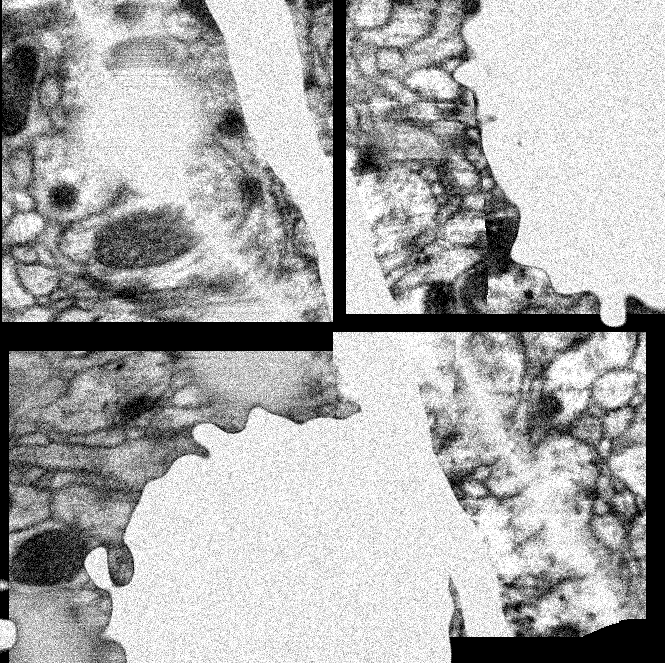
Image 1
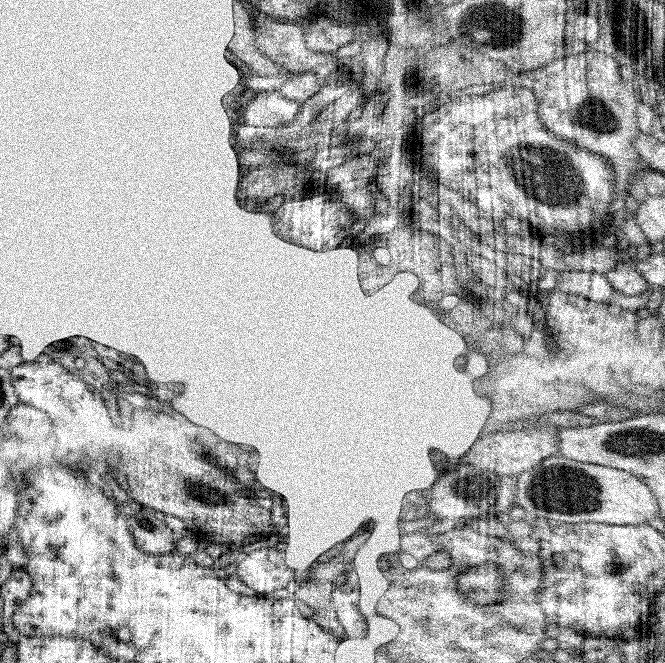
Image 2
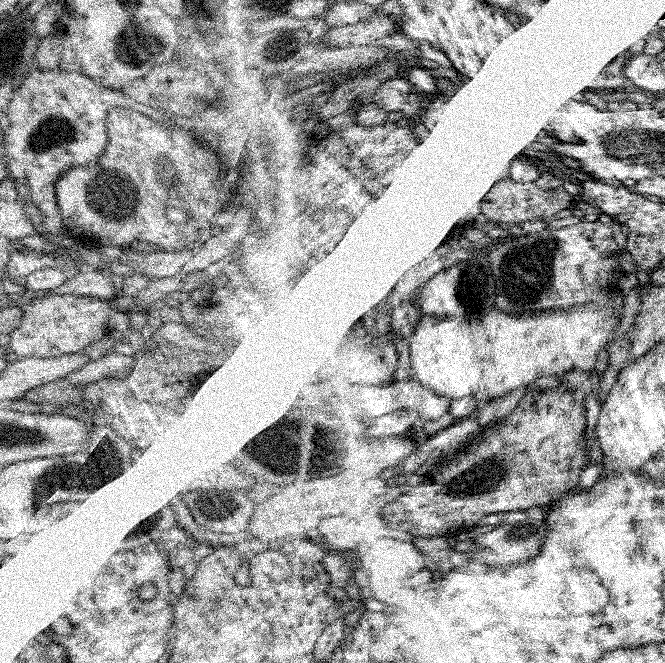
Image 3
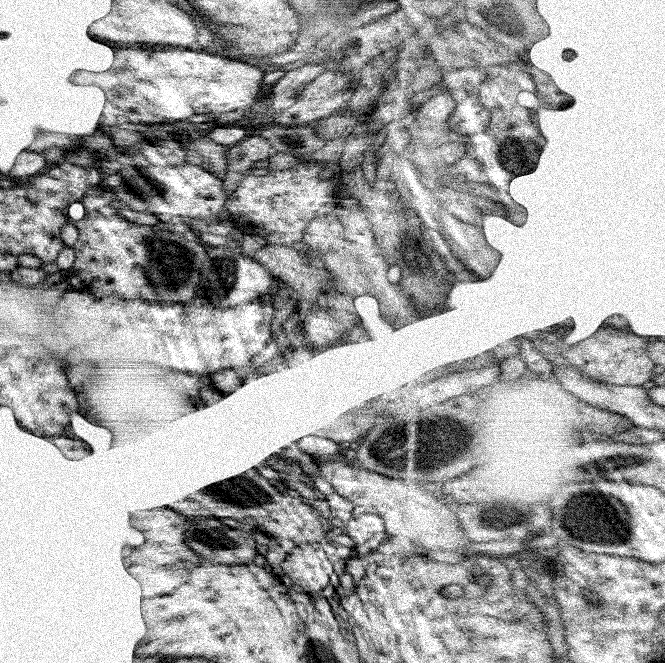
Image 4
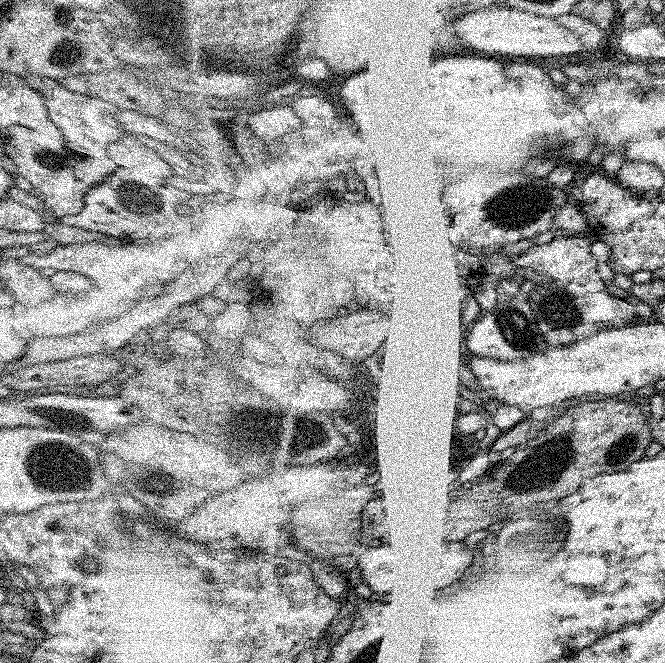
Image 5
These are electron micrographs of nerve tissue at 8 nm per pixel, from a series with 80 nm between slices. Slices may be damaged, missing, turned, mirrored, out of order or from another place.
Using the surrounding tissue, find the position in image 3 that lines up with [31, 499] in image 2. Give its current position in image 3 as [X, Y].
[657, 518]

